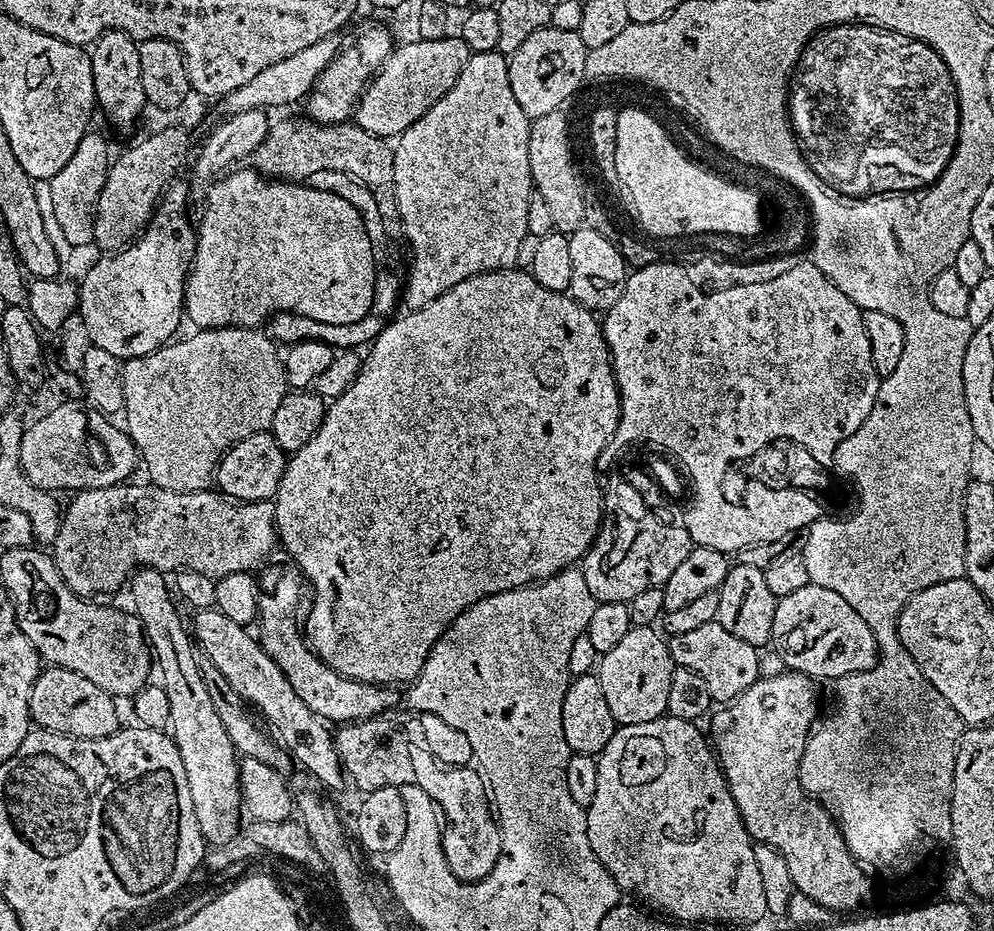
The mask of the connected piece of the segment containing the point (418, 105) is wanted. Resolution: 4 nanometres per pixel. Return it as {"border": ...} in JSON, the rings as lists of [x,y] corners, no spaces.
{"border":[[[447,34],[437,40],[418,40],[410,42],[409,44],[397,43],[392,49],[387,58],[382,62],[382,66],[377,68],[375,76],[369,80],[367,86],[364,88],[364,93],[360,95],[360,99],[356,101],[354,109],[354,122],[362,130],[366,130],[375,136],[382,136],[385,138],[399,138],[403,132],[410,126],[414,126],[414,122],[418,122],[418,118],[422,118],[422,114],[426,114],[426,110],[430,110],[430,106],[434,106],[434,102],[438,102],[438,98],[442,98],[442,94],[446,94],[446,90],[450,90],[450,86],[454,86],[454,82],[458,82],[458,74],[462,74],[462,66],[466,66],[470,53],[466,42],[460,40],[459,35]]]}

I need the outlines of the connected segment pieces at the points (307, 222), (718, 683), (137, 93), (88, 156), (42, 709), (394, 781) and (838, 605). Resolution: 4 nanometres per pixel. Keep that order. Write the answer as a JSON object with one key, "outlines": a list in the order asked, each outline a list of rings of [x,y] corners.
{"outlines":[[[[252,166],[237,167],[213,180],[207,192],[208,197],[204,200],[204,213],[201,214],[200,224],[198,220],[198,227],[195,229],[196,253],[192,256],[192,263],[184,282],[184,315],[187,323],[196,324],[192,326],[200,330],[205,328],[260,328],[267,316],[275,317],[281,312],[297,312],[308,322],[349,324],[358,322],[362,317],[371,313],[374,302],[374,278],[377,270],[374,250],[370,246],[370,238],[366,238],[364,218],[358,214],[358,210],[354,210],[350,202],[346,202],[346,198],[338,198],[338,194],[330,194],[326,190],[310,188],[304,182],[271,179]]],[[[718,621],[706,622],[706,626],[698,626],[686,634],[678,634],[668,640],[668,649],[675,667],[694,670],[706,687],[710,690],[710,698],[717,705],[729,704],[751,686],[762,675],[760,669],[761,653],[750,642],[742,642],[742,638],[734,638]]],[[[110,30],[104,32],[91,45],[92,73],[94,74],[94,94],[99,111],[120,132],[128,132],[140,120],[148,104],[142,86],[142,69],[139,62],[139,43],[124,32]]],[[[90,130],[83,136],[81,142],[78,142],[73,157],[48,181],[46,204],[50,215],[55,220],[57,231],[66,246],[68,244],[82,248],[95,241],[96,202],[102,192],[102,187],[106,184],[111,161],[112,154],[108,152],[108,144],[105,138],[96,133],[96,130]]],[[[48,666],[34,682],[28,710],[31,723],[45,732],[62,732],[65,736],[76,736],[79,740],[97,740],[118,731],[116,704],[114,697],[94,686],[90,678],[82,678],[82,674],[74,674],[74,670]]],[[[380,719],[358,720],[337,727],[334,732],[336,749],[344,767],[345,777],[360,794],[383,788],[399,789],[404,784],[413,783],[415,778],[411,765],[413,745],[408,742],[407,734],[398,725]]],[[[811,582],[802,586],[802,590],[777,599],[770,648],[780,655],[785,669],[811,676],[817,682],[838,682],[844,676],[865,672],[878,659],[874,634],[862,622],[858,610],[842,594],[834,594],[834,590]]]]}

